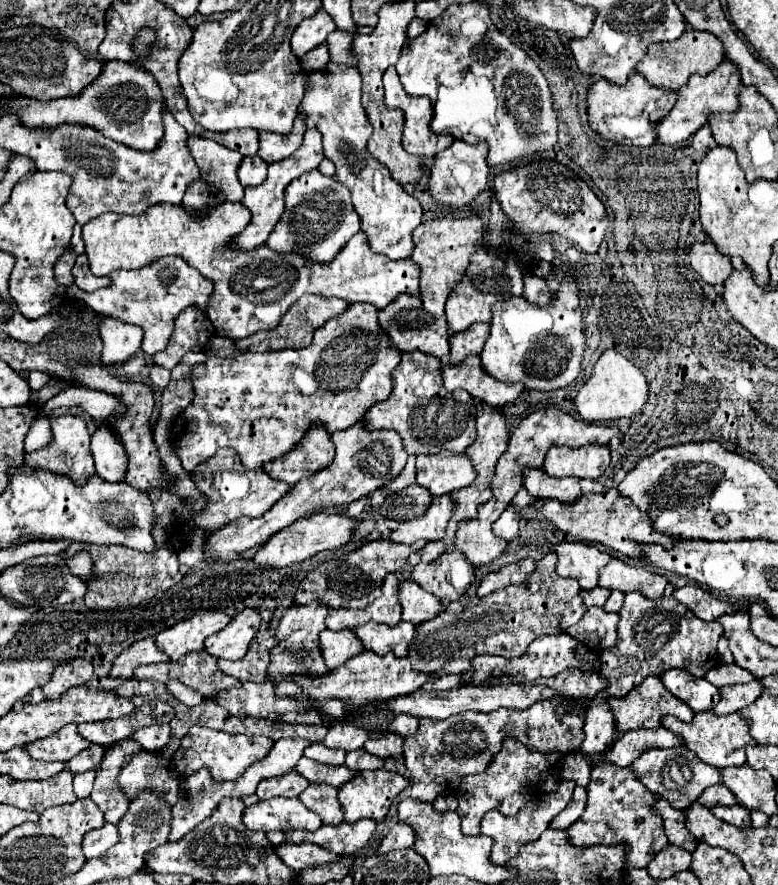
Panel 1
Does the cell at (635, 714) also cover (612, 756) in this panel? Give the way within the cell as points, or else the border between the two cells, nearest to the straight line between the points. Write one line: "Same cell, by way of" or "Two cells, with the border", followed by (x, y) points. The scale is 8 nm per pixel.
Two cells, with the border (617, 735), (628, 733), (637, 729), (654, 729), (661, 726)

